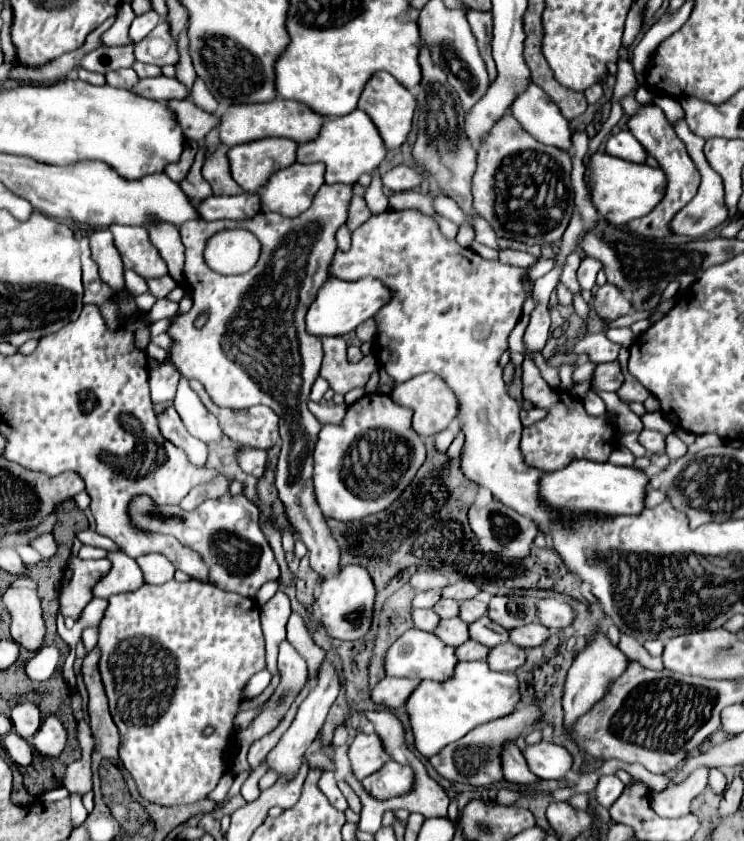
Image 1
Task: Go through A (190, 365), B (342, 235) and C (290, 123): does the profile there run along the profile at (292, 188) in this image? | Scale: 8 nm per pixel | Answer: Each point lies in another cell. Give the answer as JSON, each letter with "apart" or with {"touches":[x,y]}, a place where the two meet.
{"A":{"touches":[299,214]},"B":"apart","C":"apart"}

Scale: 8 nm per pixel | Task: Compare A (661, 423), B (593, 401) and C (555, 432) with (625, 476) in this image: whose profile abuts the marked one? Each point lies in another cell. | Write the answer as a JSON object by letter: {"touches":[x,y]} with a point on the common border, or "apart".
{"A":"apart","B":"apart","C":{"touches":[575,460]}}

